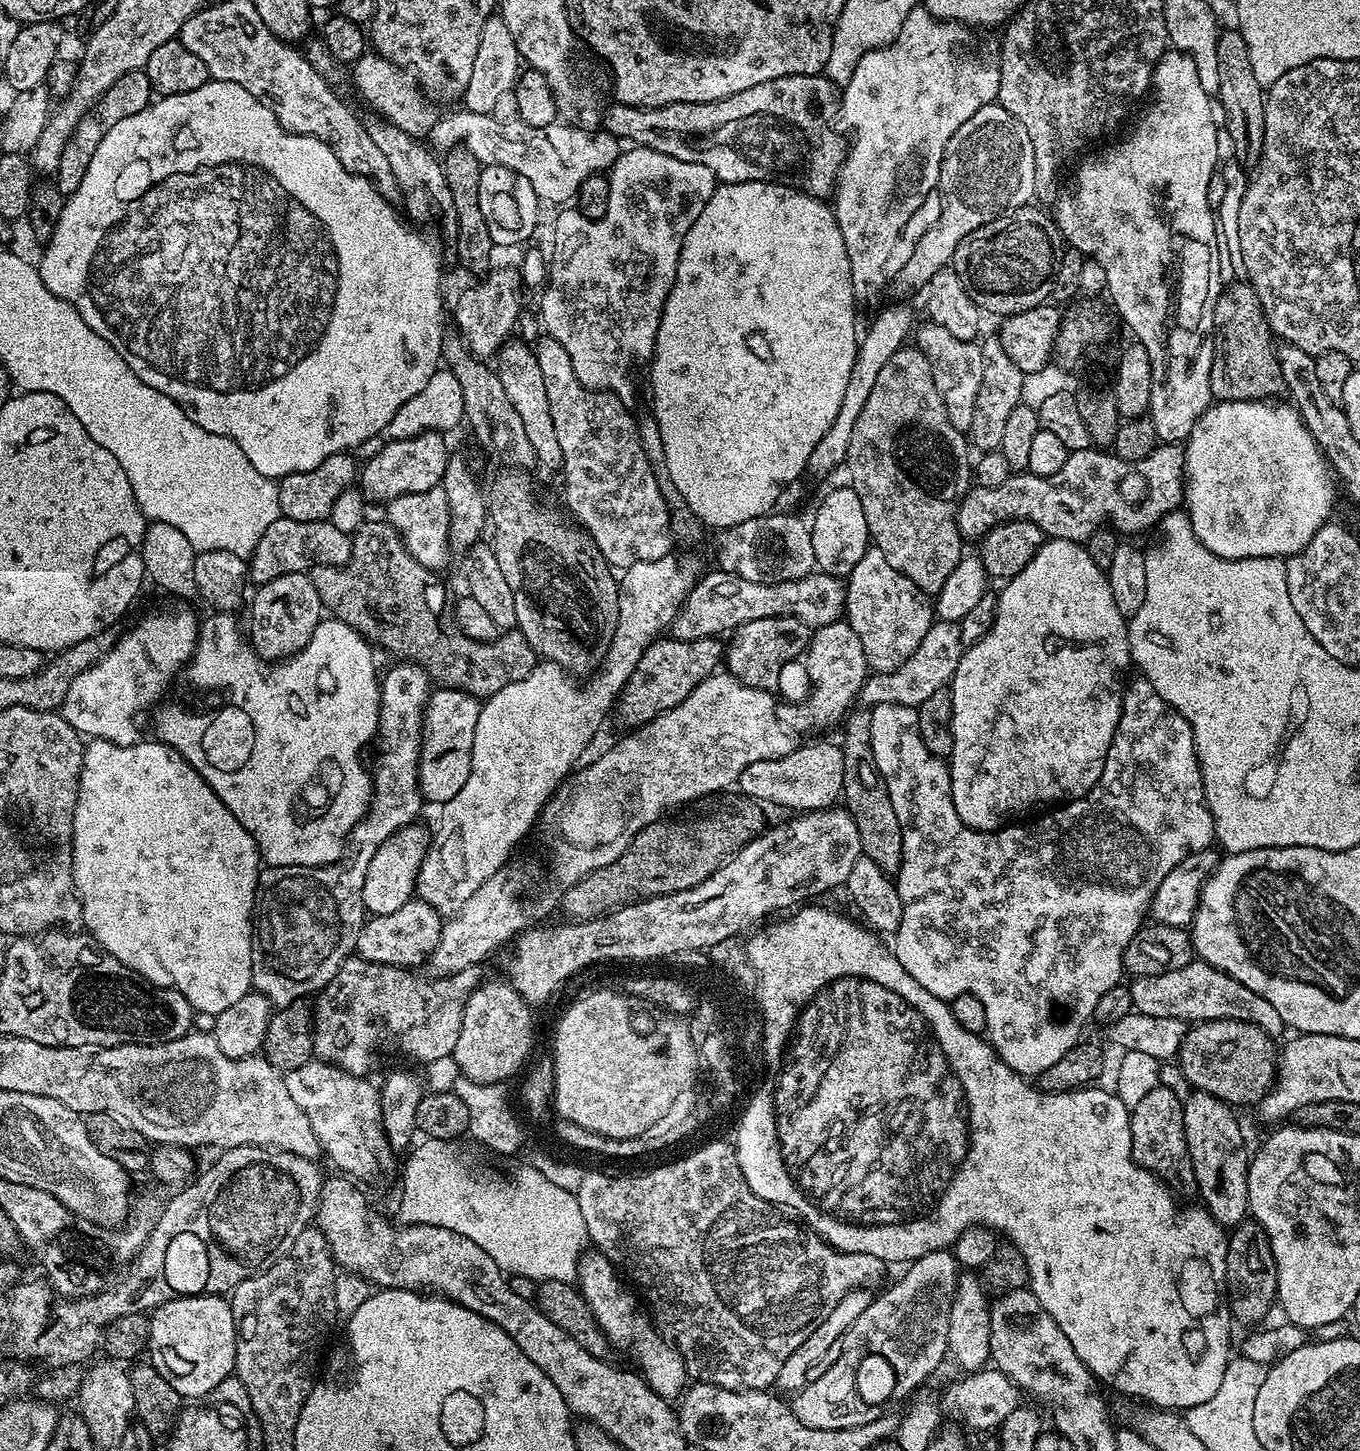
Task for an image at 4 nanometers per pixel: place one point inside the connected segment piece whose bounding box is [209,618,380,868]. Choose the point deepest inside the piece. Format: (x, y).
(306, 788)

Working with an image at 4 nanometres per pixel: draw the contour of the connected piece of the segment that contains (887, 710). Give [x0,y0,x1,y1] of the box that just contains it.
[870,678,1216,1078]

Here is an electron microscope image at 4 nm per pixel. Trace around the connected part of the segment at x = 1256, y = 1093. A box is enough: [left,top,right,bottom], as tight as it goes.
[1178,1020,1278,1105]

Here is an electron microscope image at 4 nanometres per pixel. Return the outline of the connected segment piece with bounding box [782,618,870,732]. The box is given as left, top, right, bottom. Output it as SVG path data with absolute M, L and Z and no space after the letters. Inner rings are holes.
M841 618L825 628L815 629L806 649L806 663L812 675L811 692L804 700L804 708L792 702L788 704L788 709L783 709L782 719L789 729L801 728L808 732L811 728L824 728L831 720L840 715L843 717L859 697L860 690L870 675L870 669L862 650L862 642L858 642L855 627L846 621L847 619Z

